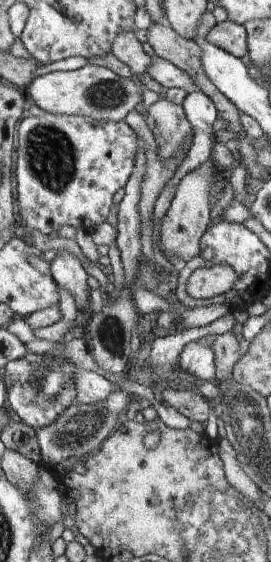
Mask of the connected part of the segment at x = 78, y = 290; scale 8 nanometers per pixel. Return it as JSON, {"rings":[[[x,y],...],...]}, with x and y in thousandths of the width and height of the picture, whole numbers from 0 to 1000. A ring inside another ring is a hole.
{"rings":[[[251,443],[221,445],[225,454],[185,466],[185,488],[218,512],[232,511],[269,525],[288,550],[288,562],[299,566],[299,552],[314,550],[314,539],[332,536],[336,514],[321,505],[328,489],[292,461],[251,447]]]}

